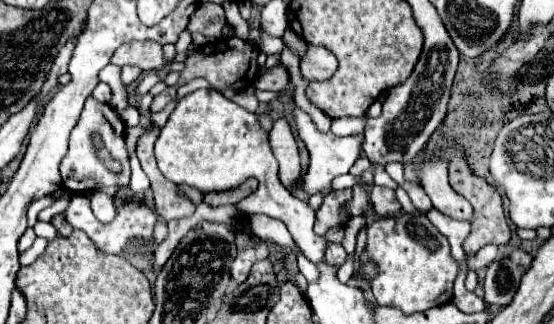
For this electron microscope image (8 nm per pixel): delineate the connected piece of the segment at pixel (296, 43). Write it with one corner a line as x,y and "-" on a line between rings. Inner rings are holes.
287,29
285,31
285,35
283,35
283,41
293,49
293,51
297,51
299,55
303,53
303,49
305,49
305,43
303,43
303,39
297,35
297,33
293,33
291,29

